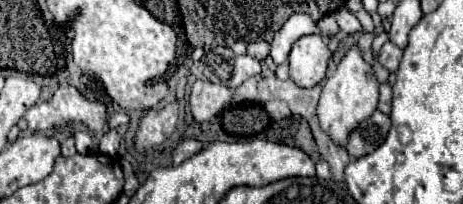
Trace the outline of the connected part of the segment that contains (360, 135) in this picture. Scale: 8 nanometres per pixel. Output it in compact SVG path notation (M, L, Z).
M375 111L367 121L363 121L349 137L349 143L347 143L347 151L349 155L353 157L363 157L371 151L375 151L383 139L387 137L387 131L391 127L391 119L389 115L381 113L381 111Z

